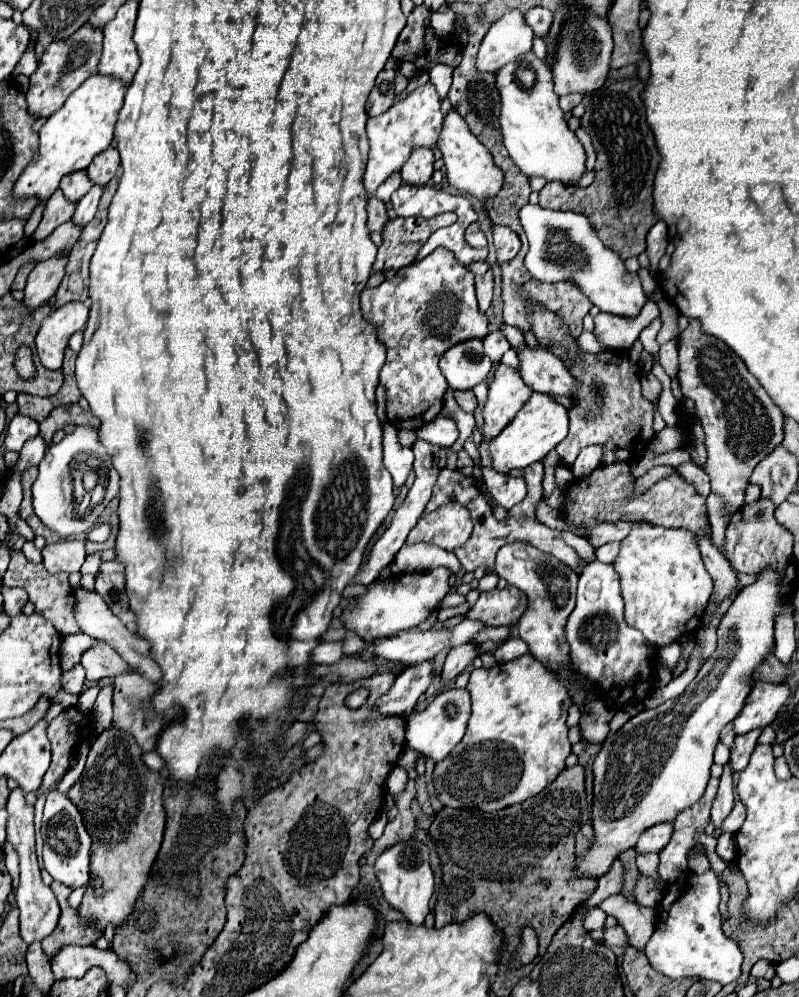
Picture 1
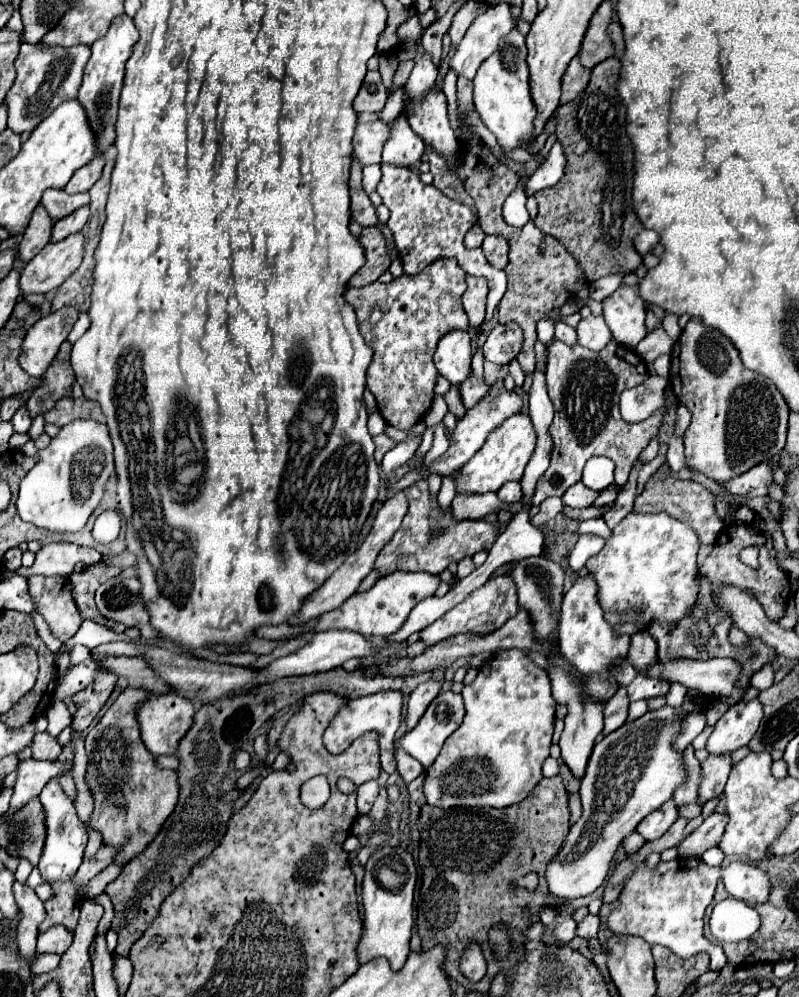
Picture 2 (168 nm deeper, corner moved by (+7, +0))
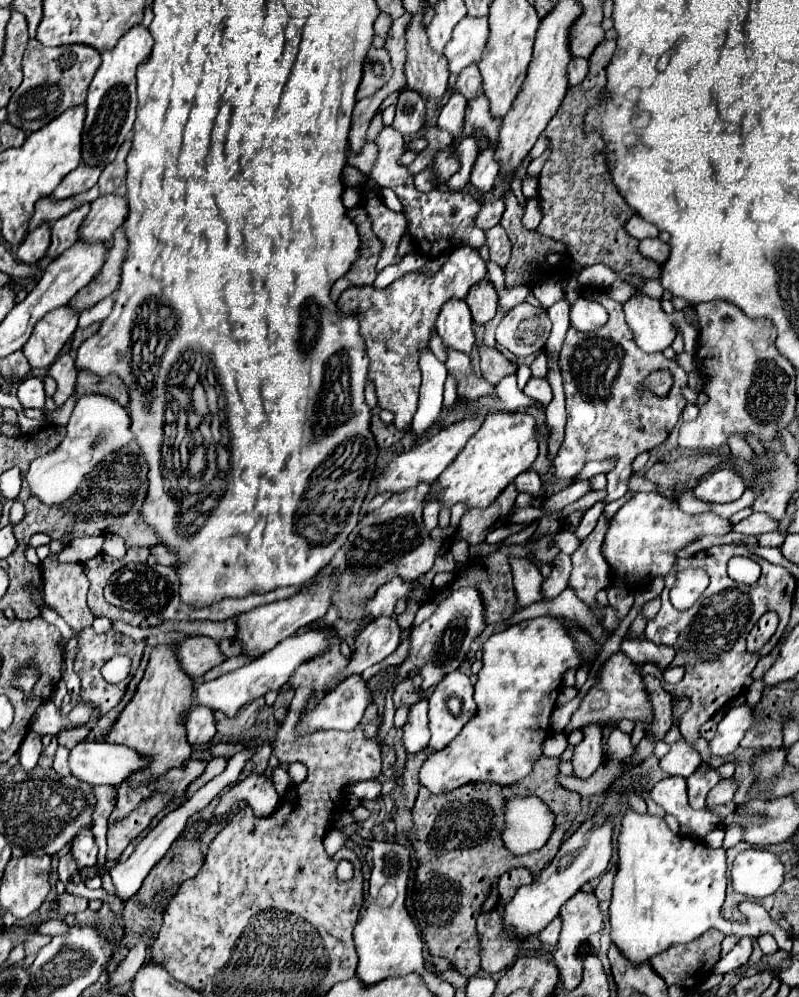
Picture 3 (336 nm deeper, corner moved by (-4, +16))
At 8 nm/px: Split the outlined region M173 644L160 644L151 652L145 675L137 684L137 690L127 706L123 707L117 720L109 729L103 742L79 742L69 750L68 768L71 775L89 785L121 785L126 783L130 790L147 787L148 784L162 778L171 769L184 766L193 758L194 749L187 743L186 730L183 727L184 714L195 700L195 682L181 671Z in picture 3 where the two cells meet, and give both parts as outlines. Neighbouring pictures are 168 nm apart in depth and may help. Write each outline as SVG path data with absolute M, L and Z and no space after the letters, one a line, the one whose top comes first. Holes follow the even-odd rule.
M160 644L151 652L145 675L137 684L133 698L123 707L104 739L111 744L132 748L139 756L148 760L148 767L125 779L124 783L130 790L147 787L171 769L184 766L194 756L191 754L194 749L187 743L183 719L186 710L195 700L195 682L181 671L172 645Z
M107 741L79 742L69 750L68 768L71 775L89 785L121 785L134 772L148 767L146 757L139 756L132 748Z

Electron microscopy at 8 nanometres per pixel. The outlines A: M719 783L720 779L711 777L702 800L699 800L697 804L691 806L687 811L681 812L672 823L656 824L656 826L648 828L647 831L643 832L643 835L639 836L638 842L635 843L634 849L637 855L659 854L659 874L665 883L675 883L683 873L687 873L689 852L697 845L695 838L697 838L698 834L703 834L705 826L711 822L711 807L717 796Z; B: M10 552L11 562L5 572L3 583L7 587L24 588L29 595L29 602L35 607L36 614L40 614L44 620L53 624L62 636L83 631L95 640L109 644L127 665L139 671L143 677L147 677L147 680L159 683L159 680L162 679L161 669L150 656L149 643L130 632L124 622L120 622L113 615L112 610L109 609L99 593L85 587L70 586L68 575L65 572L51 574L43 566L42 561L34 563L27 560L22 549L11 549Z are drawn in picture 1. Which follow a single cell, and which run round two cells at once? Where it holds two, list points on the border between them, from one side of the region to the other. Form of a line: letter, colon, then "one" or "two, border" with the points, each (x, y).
A: two, border (672, 822), (673, 830), (670, 840), (659, 854)
B: two, border (72, 587), (72, 596), (74, 598), (72, 612), (75, 623), (80, 630)

